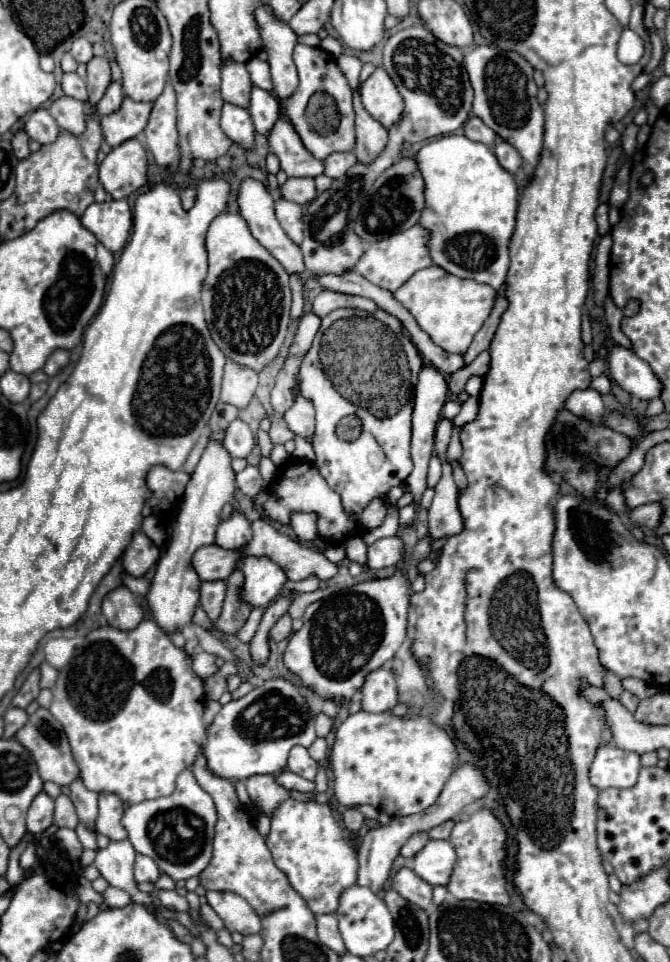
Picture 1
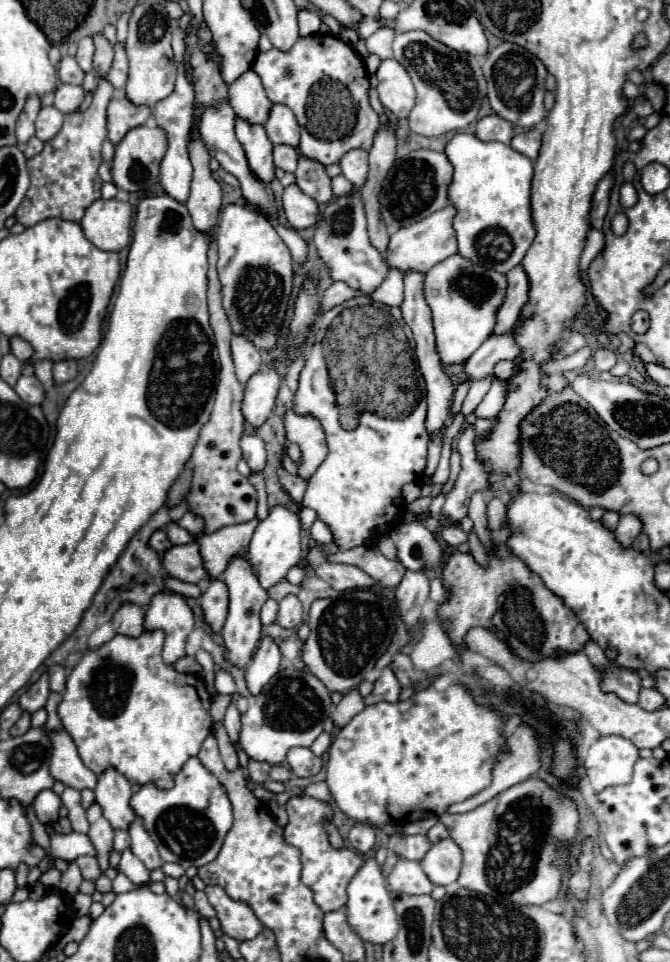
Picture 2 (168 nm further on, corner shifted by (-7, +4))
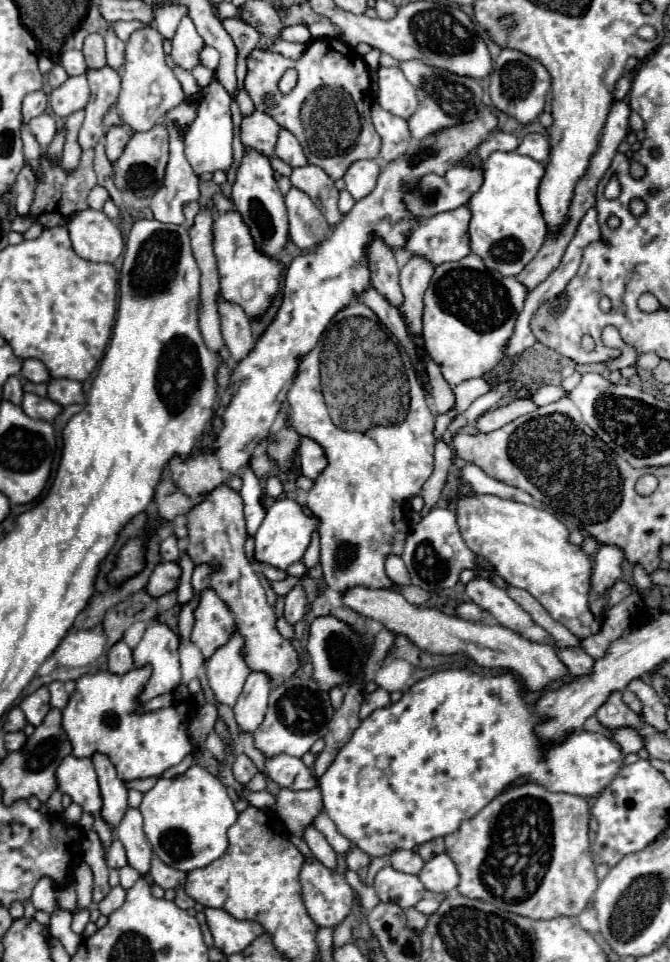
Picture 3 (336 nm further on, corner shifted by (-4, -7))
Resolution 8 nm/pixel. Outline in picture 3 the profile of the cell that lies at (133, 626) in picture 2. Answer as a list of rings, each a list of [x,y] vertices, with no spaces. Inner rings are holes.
[[[122,638],[114,646],[110,646],[110,650],[108,650],[108,670],[114,672],[114,674],[124,674],[132,668],[134,668],[132,648]]]

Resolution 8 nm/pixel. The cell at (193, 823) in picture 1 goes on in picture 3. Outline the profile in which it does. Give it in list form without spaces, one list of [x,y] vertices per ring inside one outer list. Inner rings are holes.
[[[198,764],[176,778],[160,778],[156,786],[144,794],[138,810],[144,816],[144,834],[154,854],[166,866],[186,874],[198,868],[206,868],[226,852],[226,832],[238,818],[226,786]]]

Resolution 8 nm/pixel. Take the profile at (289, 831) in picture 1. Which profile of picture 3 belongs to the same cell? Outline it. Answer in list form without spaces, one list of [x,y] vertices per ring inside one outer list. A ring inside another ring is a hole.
[[[304,860],[300,870],[302,898],[310,918],[318,926],[338,926],[352,908],[354,890],[338,870],[330,870],[318,860]]]

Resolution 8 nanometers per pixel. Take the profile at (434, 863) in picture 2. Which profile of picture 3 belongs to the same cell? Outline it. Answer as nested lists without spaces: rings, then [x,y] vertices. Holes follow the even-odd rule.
[[[438,854],[424,864],[418,874],[424,888],[436,896],[444,896],[456,890],[458,886],[458,870],[448,854]]]

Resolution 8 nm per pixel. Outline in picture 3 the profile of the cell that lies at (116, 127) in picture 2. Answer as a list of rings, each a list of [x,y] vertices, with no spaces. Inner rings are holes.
[[[118,124],[118,126],[108,128],[108,132],[106,132],[106,156],[110,162],[120,158],[130,136],[132,136],[132,130],[126,124]]]

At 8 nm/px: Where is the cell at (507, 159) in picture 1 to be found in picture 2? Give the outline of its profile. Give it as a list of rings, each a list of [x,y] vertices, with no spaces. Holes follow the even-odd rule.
[[[529,129],[529,131],[523,131],[519,135],[513,137],[511,141],[511,147],[523,155],[527,155],[531,161],[537,159],[539,155],[539,149],[541,149],[541,133],[537,129]]]

